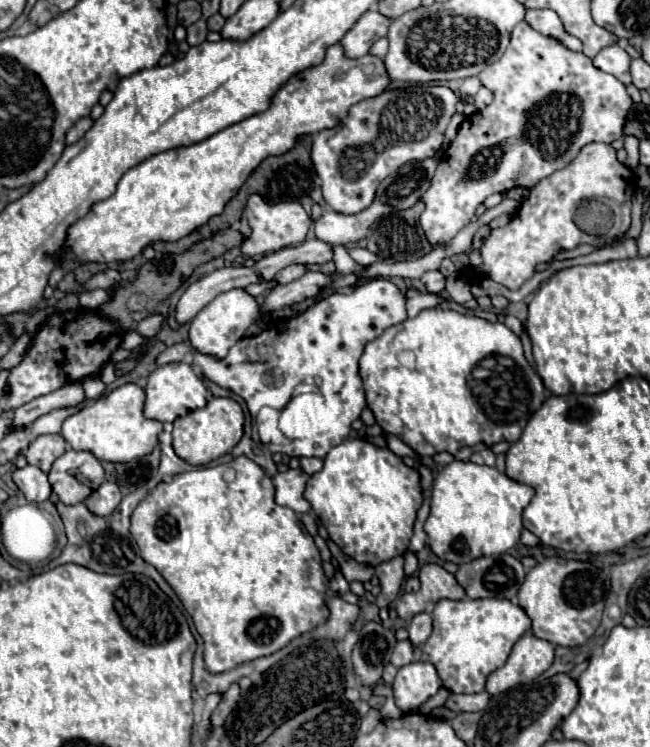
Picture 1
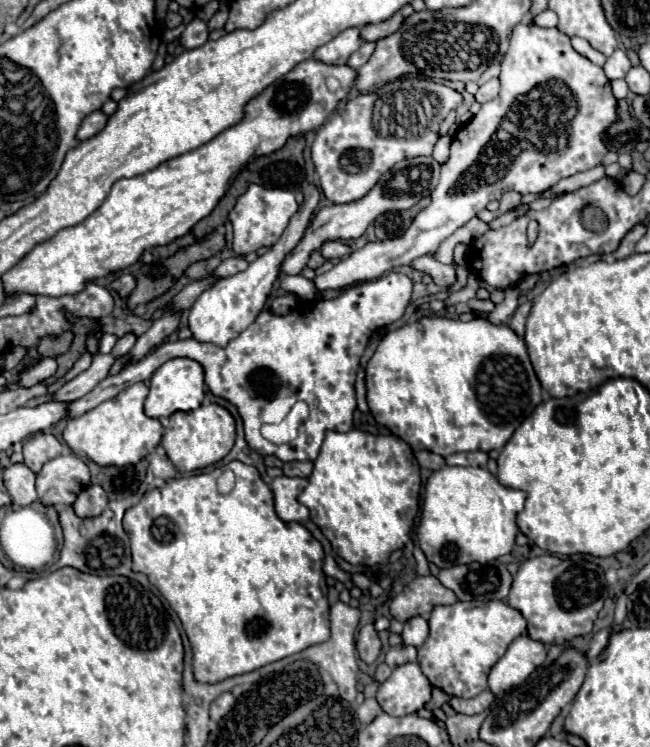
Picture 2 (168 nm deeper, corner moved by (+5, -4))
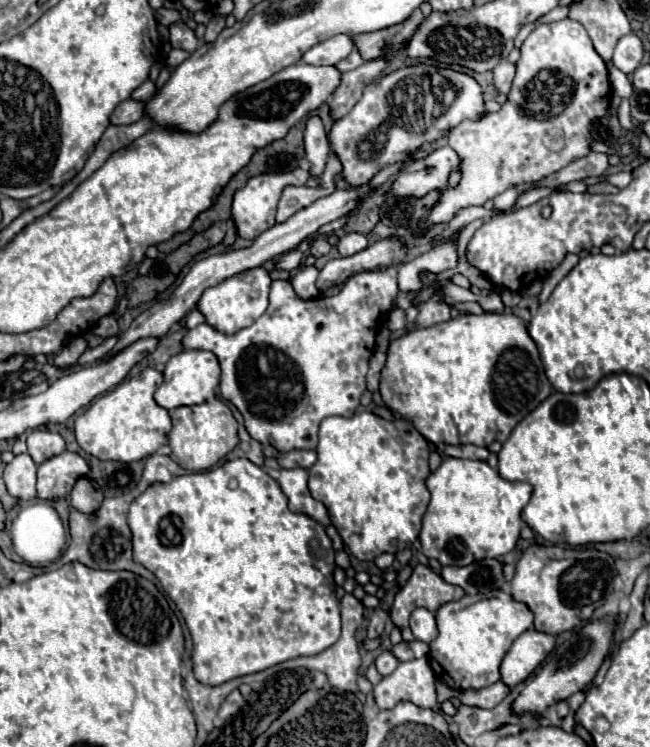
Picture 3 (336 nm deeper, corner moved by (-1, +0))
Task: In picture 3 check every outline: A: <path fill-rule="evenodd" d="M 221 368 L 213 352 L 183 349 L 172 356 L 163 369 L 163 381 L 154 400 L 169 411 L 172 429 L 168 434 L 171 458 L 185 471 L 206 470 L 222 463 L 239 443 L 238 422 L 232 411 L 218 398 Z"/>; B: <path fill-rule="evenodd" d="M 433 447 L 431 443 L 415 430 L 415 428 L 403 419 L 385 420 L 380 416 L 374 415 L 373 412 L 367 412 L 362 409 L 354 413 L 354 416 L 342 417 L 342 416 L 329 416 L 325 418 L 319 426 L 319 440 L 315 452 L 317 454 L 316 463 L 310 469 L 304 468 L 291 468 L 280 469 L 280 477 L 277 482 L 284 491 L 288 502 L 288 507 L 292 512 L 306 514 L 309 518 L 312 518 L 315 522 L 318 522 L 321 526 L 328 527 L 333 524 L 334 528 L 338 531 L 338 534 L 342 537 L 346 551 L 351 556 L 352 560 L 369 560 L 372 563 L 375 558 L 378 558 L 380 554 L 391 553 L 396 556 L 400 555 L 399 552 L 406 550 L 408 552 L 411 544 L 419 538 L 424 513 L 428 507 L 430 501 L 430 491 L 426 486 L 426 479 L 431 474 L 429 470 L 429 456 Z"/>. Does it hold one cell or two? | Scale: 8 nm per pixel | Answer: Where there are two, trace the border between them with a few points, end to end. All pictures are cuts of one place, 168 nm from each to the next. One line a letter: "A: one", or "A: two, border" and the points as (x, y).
A: two, border (217, 398), (215, 397), (190, 406), (179, 405), (169, 411)
B: two, border (308, 469), (307, 488), (309, 493), (323, 505), (331, 523)

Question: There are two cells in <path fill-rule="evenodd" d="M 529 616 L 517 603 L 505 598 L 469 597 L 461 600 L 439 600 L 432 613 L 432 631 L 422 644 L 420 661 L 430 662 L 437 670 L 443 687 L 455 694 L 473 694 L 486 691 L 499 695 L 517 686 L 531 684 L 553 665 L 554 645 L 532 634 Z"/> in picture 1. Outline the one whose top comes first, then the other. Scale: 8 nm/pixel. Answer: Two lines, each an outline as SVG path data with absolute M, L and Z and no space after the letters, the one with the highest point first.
M505 598L439 600L432 613L431 634L420 647L420 661L433 664L449 693L483 692L488 676L504 666L517 640L531 629L529 616Z
M527 631L511 649L504 666L488 676L485 691L499 695L517 686L531 684L553 665L554 645Z

